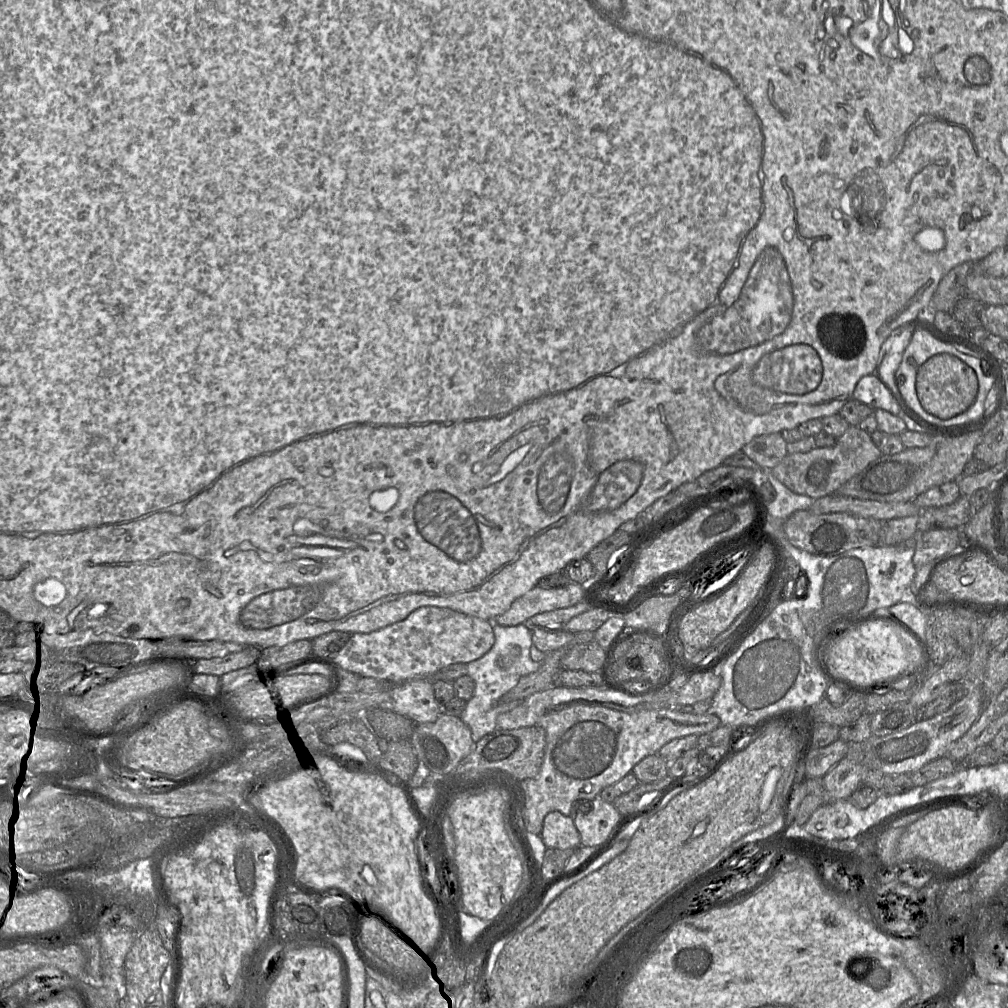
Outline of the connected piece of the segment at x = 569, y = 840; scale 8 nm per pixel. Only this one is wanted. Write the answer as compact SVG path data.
M551 811L545 816L540 836L547 848L576 849L581 846L572 817L559 811Z

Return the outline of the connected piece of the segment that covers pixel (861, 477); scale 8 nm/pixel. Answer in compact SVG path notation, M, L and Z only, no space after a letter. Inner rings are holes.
M984 431L955 437L933 437L924 447L904 448L892 455L881 455L860 473L843 484L835 493L865 500L880 502L913 501L928 489L950 481L958 481L965 464L973 458Z

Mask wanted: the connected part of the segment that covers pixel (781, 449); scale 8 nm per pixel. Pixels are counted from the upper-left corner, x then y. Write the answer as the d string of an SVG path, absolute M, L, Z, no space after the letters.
M780 432L756 436L741 450L758 466L773 469L787 453L787 442Z

